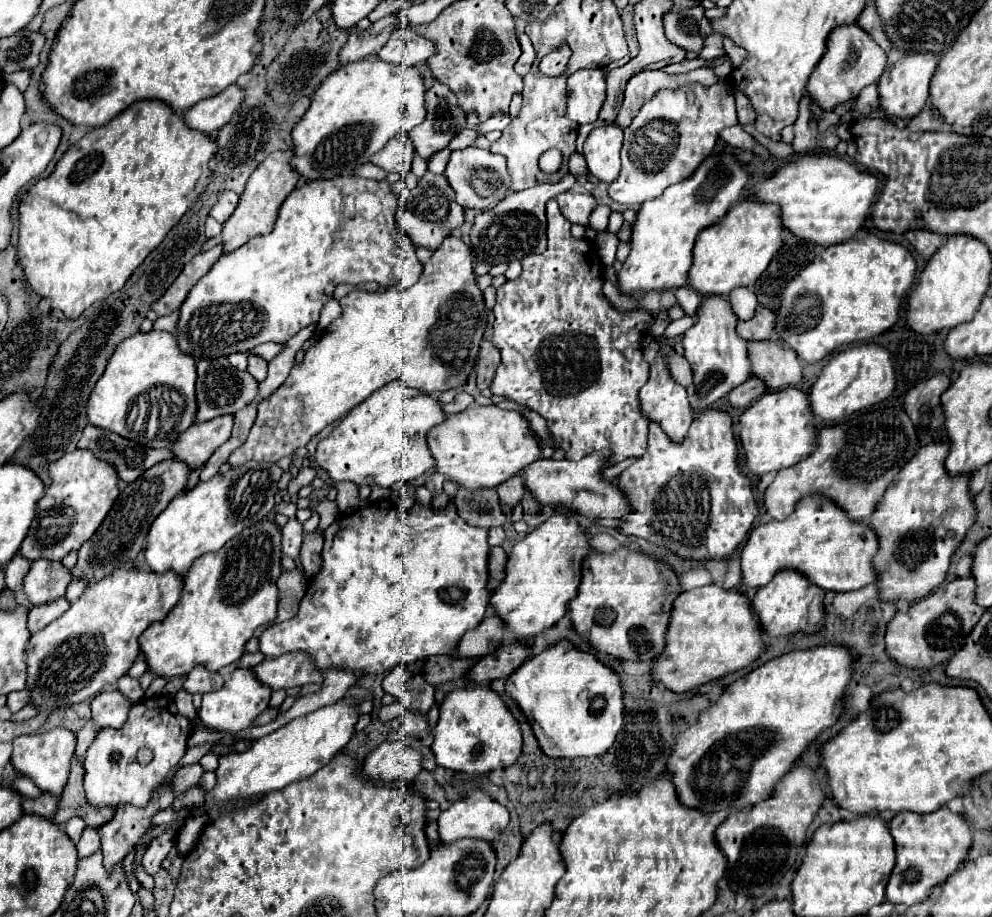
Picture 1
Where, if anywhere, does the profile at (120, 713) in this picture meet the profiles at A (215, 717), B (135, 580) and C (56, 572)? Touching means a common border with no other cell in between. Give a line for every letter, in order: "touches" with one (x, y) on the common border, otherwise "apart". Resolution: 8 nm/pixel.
A: apart
B: touches (104, 691)
C: apart

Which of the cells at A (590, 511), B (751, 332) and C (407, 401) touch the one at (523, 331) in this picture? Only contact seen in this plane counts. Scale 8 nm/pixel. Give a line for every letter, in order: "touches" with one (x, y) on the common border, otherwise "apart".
A: touches (591, 453)
B: apart
C: apart

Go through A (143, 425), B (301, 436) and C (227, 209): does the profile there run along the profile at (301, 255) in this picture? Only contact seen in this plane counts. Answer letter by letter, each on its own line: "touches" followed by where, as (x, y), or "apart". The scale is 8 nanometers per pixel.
A: touches (182, 350)
B: touches (404, 287)
C: apart

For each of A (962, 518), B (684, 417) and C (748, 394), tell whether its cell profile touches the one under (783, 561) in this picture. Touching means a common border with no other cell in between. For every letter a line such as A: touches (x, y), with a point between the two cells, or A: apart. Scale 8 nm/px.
A: touches (876, 552)
B: apart
C: apart

